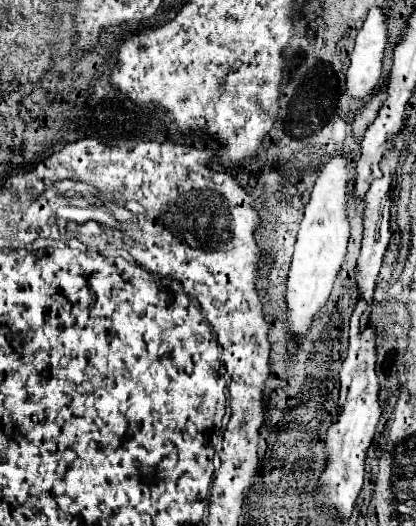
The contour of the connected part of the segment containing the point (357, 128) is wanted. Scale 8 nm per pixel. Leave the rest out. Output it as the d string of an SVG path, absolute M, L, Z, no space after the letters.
M382 86L380 94L378 94L378 96L372 96L372 98L366 102L364 110L354 118L354 140L356 140L356 142L362 140L362 136L364 136L366 128L368 128L368 124L376 118L378 108L380 108L380 104L384 102L384 98L386 98L386 86Z

